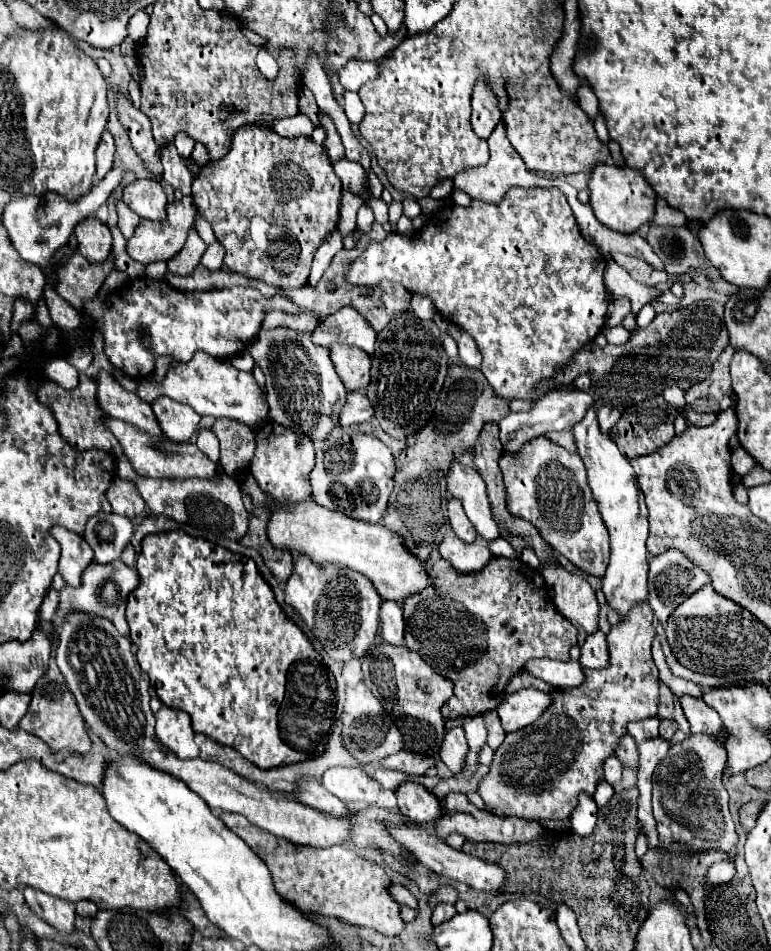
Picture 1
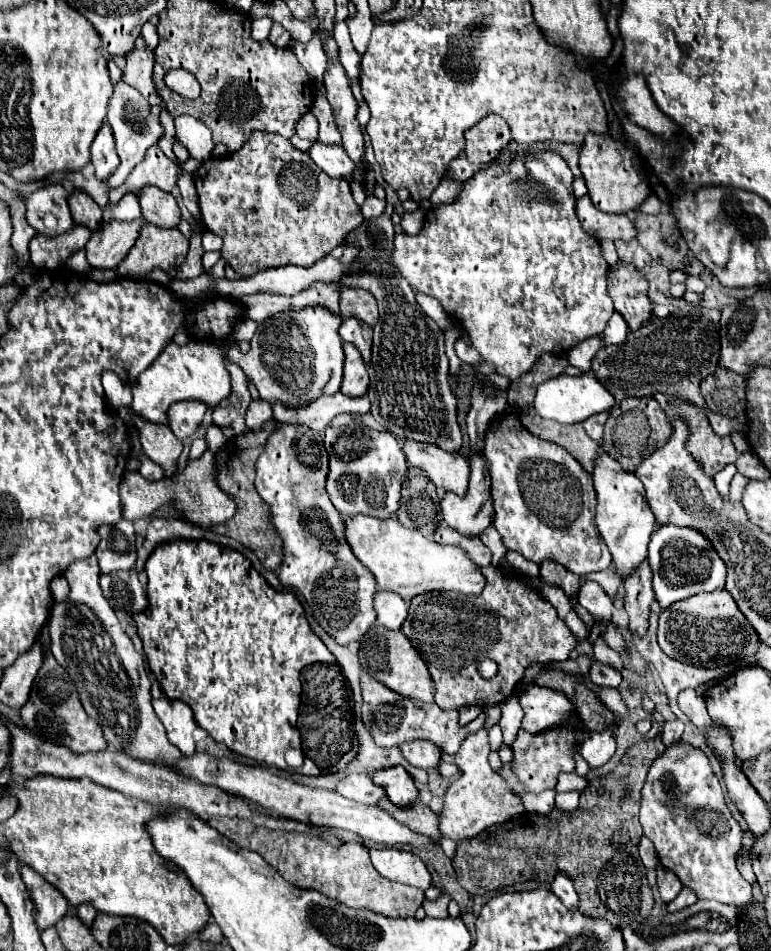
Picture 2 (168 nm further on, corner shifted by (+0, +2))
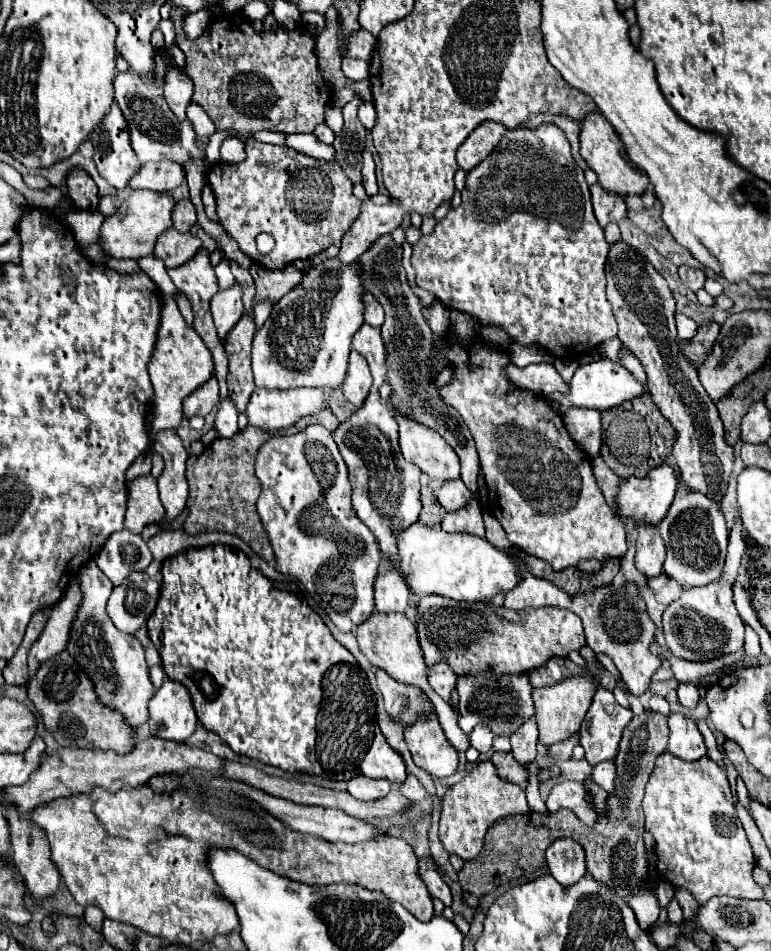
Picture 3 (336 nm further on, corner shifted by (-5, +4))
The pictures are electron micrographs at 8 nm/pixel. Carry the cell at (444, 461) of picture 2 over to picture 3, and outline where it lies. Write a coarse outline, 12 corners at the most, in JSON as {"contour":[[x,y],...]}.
{"contour":[[402,416],[400,450],[432,480],[460,478],[438,432]]}

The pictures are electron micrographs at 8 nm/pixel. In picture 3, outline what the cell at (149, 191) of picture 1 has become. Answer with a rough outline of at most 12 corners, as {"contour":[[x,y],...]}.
{"contour":[[190,200],[176,202],[172,224],[188,232],[196,224],[196,210]]}

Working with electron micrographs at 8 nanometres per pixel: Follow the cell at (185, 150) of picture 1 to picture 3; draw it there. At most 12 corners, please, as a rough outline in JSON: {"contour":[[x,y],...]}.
{"contour":[[190,104],[188,120],[196,144],[206,148],[216,132],[214,122],[198,104]]}

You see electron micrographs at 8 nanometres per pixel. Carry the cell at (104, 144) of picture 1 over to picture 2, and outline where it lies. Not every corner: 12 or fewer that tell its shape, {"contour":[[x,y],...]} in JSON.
{"contour":[[105,122],[91,144],[95,176],[105,182],[119,166],[115,138]]}

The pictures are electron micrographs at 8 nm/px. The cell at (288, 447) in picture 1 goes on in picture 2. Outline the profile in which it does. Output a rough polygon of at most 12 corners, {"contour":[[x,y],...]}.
{"contour":[[283,424],[255,488],[281,584],[339,644],[375,624],[373,574],[325,490],[321,434]]}

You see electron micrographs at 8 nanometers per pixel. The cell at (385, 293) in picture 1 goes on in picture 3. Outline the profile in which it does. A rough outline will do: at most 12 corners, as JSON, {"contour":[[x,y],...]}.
{"contour":[[364,292],[364,322],[380,328],[384,310],[372,294]]}

